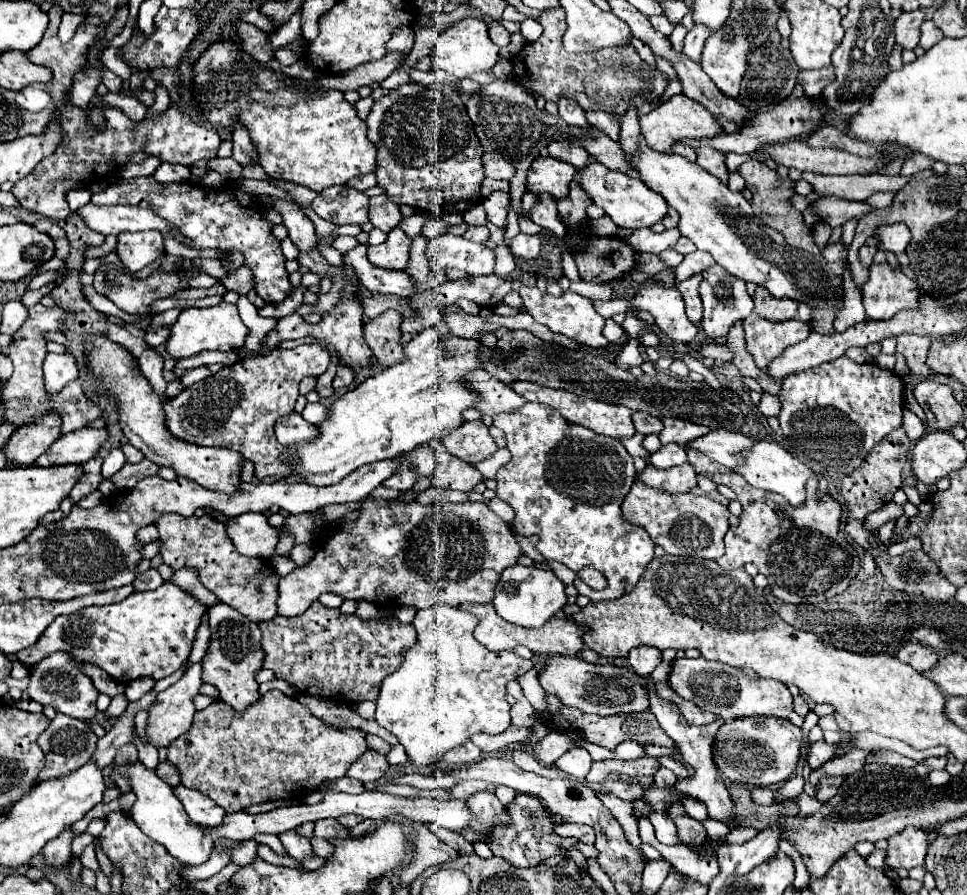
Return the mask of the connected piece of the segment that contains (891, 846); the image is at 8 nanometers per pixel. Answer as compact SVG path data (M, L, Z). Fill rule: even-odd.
M906 827L904 831L888 839L886 865L904 869L924 865L926 849L928 849L928 835L918 827Z

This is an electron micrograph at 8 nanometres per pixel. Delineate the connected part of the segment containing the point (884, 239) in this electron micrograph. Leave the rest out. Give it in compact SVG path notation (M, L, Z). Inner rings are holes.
M904 223L886 225L876 231L876 237L880 237L878 249L892 251L892 253L904 253L906 245L910 243L910 233L908 233L908 227L904 227Z

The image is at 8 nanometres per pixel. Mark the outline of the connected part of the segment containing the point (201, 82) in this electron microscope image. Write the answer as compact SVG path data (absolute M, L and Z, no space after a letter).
M220 41L210 45L194 65L194 99L212 125L232 129L234 123L244 121L250 131L252 145L258 151L258 161L270 177L292 181L320 193L332 185L346 185L352 177L374 173L376 147L368 141L364 121L358 117L354 105L348 103L340 91L326 91L314 97L300 95L300 91L292 91L292 87L282 79L282 73L272 73L260 67L258 61L248 57L234 43Z

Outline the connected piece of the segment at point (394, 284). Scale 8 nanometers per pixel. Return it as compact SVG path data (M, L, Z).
M359 244L342 257L344 263L352 263L358 281L372 293L400 295L404 299L416 295L416 283L406 271L388 271L374 267L367 259L367 245Z

